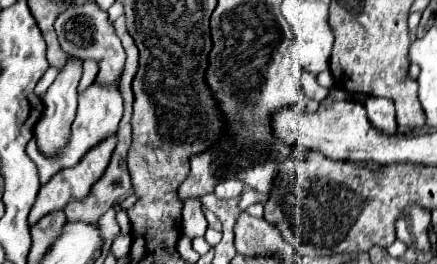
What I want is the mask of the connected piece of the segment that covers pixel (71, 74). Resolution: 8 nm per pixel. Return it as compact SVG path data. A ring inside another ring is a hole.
M70 56L68 62L58 70L58 76L56 80L50 84L50 88L46 90L44 94L44 114L40 118L40 122L36 124L36 130L34 130L34 136L38 140L38 146L40 150L46 154L46 156L54 156L62 146L68 144L68 138L70 138L70 126L74 122L74 116L76 116L76 98L78 98L78 82L80 82L80 76L82 76L82 60L76 58L76 56Z

